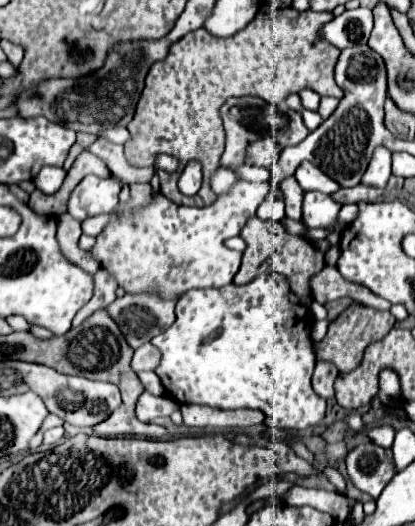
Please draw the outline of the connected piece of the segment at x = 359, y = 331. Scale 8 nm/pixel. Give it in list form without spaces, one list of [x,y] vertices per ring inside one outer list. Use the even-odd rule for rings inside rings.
[[[351,302],[349,308],[345,308],[333,322],[327,326],[327,334],[321,342],[315,344],[315,356],[317,360],[329,360],[333,362],[341,372],[351,372],[359,366],[363,358],[363,350],[369,346],[369,342],[381,340],[395,324],[395,318],[391,312],[381,312],[369,306],[363,306],[359,302]]]

